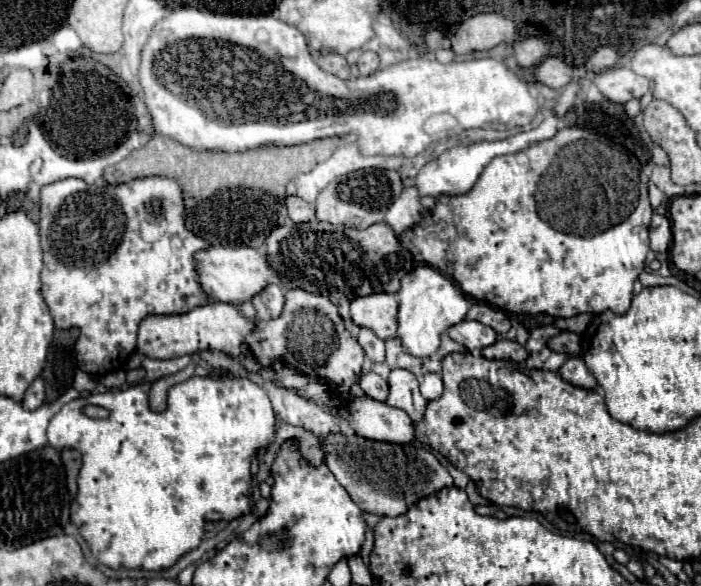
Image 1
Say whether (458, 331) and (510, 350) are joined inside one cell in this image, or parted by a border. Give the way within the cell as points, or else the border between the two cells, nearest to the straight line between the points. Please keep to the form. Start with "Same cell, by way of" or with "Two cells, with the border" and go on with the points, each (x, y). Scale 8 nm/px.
Two cells, with the border (479, 354), (486, 347), (497, 344), (497, 342), (501, 338)

